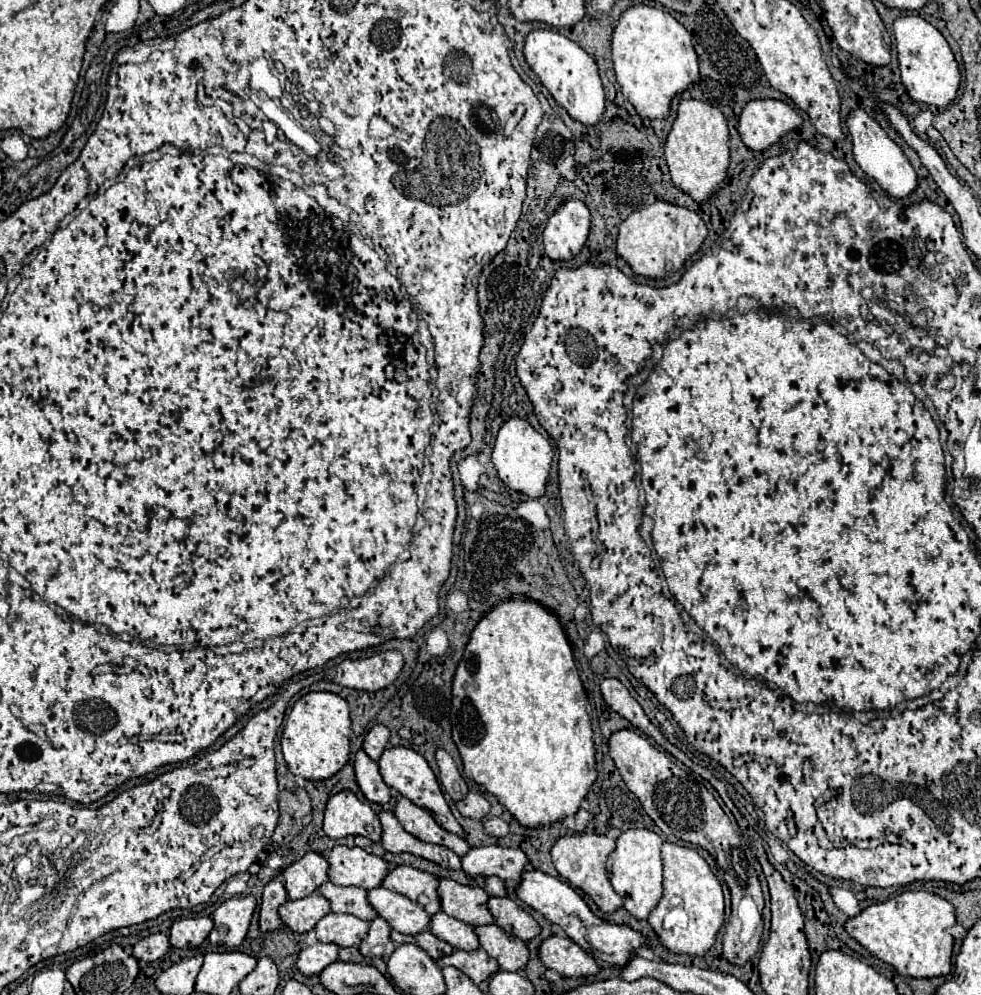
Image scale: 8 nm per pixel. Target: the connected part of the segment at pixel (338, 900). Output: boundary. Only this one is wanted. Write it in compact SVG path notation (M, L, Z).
M324 882L318 892L330 902L330 912L346 912L358 916L360 920L370 922L376 912L370 908L366 900L366 890L358 886L336 886L332 882Z

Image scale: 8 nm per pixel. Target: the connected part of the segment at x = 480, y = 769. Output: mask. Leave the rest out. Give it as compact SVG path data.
M510 600L504 604L498 604L492 608L474 628L470 642L464 652L464 660L458 664L456 676L454 676L454 686L452 686L452 738L462 754L464 762L464 774L474 780L476 784L482 784L486 792L498 798L498 802L526 828L540 828L558 820L564 820L566 816L574 816L580 810L580 802L586 798L590 786L596 782L596 760L594 754L594 740L592 740L592 726L590 726L590 716L586 712L586 700L584 700L584 688L578 676L578 670L572 660L572 646L554 614L550 614L542 604L530 600Z

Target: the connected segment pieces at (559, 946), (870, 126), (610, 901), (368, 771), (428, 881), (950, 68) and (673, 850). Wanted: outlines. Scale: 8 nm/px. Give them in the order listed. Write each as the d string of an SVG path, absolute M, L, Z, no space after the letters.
M552 934L546 940L542 940L538 956L546 968L552 968L562 976L580 978L580 976L592 976L600 970L594 958L566 936Z
M854 110L848 116L846 124L848 124L848 130L852 134L854 158L856 158L858 166L870 178L874 178L890 196L894 196L894 198L908 198L918 188L918 176L916 176L912 164L908 162L908 158L904 156L904 152L900 150L900 146L894 144L894 140L864 110Z
M586 832L562 836L552 846L552 862L556 870L560 872L560 876L566 878L572 886L580 888L584 894L588 894L596 902L596 906L606 914L612 914L614 910L622 906L622 900L614 892L608 880L608 872L606 872L606 858L614 852L614 848L616 848L616 842L612 838L600 836L600 834L586 834Z
M358 750L356 752L356 760L354 760L354 770L356 770L356 780L358 786L362 790L362 794L376 804L386 804L390 800L390 788L384 784L380 772L378 772L378 764L364 752Z
M394 866L382 880L384 888L398 892L402 896L408 896L412 902L416 902L420 894L428 896L430 902L424 906L428 914L436 914L440 910L440 900L436 896L436 884L438 884L436 876L422 872L418 868L412 868L412 866Z
M900 16L894 22L894 36L898 48L898 62L902 72L902 82L912 100L932 104L932 106L948 106L958 92L962 82L958 62L946 42L946 38L924 18L920 16Z
M664 842L664 896L652 910L648 922L658 934L664 948L674 954L704 956L716 942L716 934L724 924L722 886L712 874L708 862L692 848Z

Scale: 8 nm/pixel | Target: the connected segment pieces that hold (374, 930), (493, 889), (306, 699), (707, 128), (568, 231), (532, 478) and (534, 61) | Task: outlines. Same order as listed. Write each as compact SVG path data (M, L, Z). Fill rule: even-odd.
M376 916L374 922L370 922L370 930L366 934L366 938L360 942L358 950L364 957L373 958L384 958L388 960L390 954L396 950L396 944L392 944L390 940L390 924Z
M486 876L484 890L486 890L490 896L506 896L504 882L502 882L498 876Z
M308 692L290 710L282 732L282 754L292 774L300 774L306 780L326 780L334 776L350 758L350 714L348 702L332 692Z
M682 100L664 146L672 182L696 202L708 202L726 182L726 170L730 162L728 140L728 124L718 108L700 100Z
M566 200L548 220L544 250L554 262L572 260L586 244L590 232L590 210L580 200Z
M512 416L504 422L496 436L496 444L492 450L492 462L498 472L498 478L512 490L524 492L530 498L540 498L546 492L546 482L552 468L554 450L548 440L538 434L526 420Z
M532 30L526 36L524 46L526 62L530 64L532 72L540 78L540 82L548 88L552 98L578 122L584 126L594 126L600 122L604 114L604 88L600 82L596 62L570 38L554 30Z

